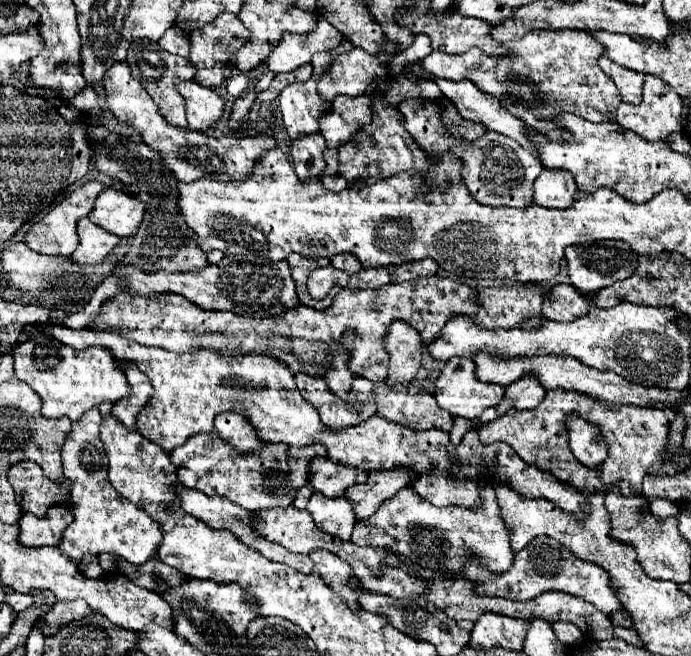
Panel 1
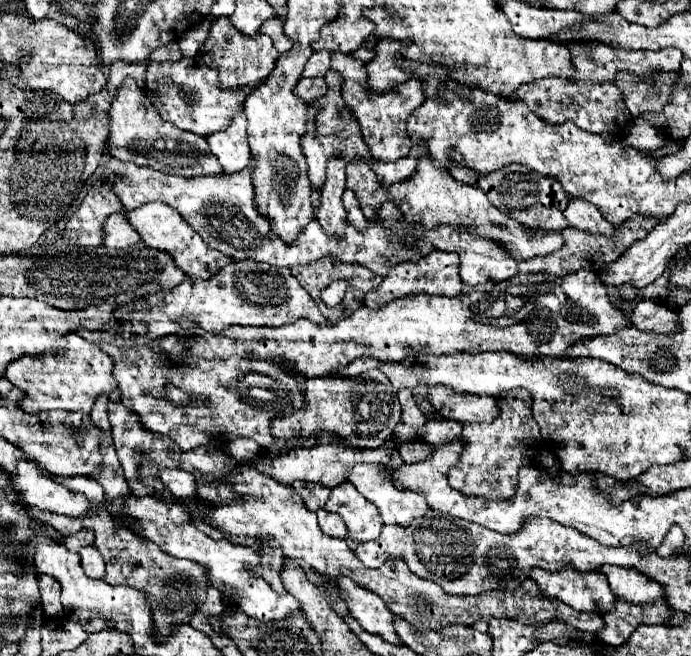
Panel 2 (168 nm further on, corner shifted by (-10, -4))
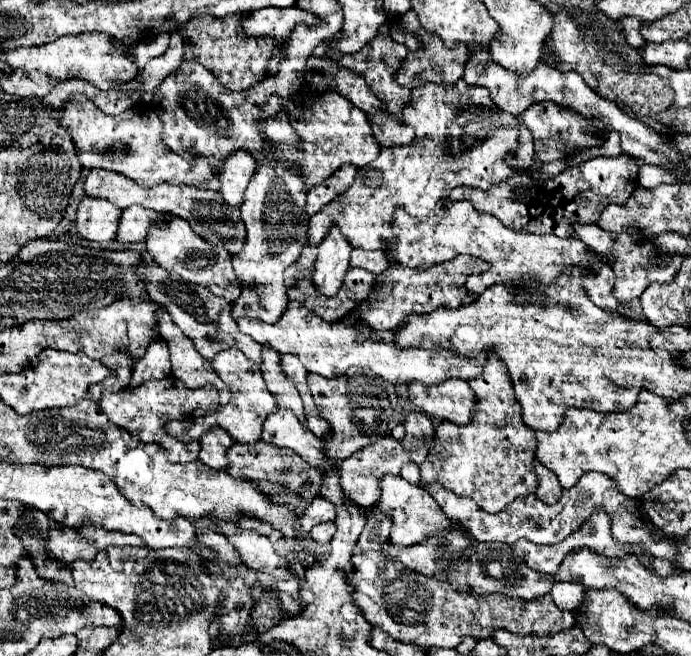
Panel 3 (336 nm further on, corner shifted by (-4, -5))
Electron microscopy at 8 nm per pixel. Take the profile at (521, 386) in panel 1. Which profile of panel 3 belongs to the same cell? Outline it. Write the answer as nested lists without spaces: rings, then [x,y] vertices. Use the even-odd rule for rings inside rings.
[[[489,352],[489,362],[485,364],[481,378],[475,378],[473,382],[469,382],[469,386],[473,388],[479,400],[477,418],[473,418],[473,424],[469,426],[453,426],[451,422],[441,422],[437,426],[433,446],[429,448],[429,454],[421,464],[421,486],[427,486],[429,482],[439,482],[457,496],[473,498],[483,510],[499,512],[515,498],[531,494],[537,488],[537,478],[533,474],[535,432],[521,420],[521,406],[513,394],[509,372],[505,370],[505,364],[497,358],[497,354]]]

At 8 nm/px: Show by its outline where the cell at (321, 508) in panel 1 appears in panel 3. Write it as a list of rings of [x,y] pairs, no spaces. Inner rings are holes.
[[[323,522],[323,524],[317,524],[313,530],[311,530],[311,538],[317,540],[317,542],[329,542],[335,534],[335,522]]]

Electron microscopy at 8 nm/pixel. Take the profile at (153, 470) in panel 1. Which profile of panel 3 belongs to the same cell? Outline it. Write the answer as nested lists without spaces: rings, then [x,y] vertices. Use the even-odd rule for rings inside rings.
[[[177,378],[149,380],[141,386],[137,386],[133,392],[105,394],[101,398],[101,408],[115,426],[131,432],[131,436],[137,436],[143,442],[157,442],[163,448],[173,450],[175,462],[197,460],[201,446],[199,446],[199,442],[179,442],[175,438],[169,438],[169,434],[165,434],[161,430],[161,426],[167,420],[173,420],[173,418],[187,418],[197,408],[217,408],[217,406],[219,406],[219,394],[217,394],[215,388],[205,386],[205,388],[199,388],[199,390],[187,390],[183,386],[183,382],[177,382]]]

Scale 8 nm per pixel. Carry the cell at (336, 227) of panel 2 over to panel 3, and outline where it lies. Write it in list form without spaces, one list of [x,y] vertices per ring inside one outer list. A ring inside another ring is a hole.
[[[331,224],[327,236],[319,244],[313,276],[317,290],[321,290],[325,296],[333,296],[341,288],[345,270],[349,268],[349,252],[351,246],[341,234],[341,228],[337,224]]]

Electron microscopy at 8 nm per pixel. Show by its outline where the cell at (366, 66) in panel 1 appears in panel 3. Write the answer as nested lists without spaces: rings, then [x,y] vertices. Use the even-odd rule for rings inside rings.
[[[409,10],[409,12],[405,12],[401,16],[401,28],[399,30],[401,32],[407,30],[409,34],[415,34],[421,40],[421,46],[417,50],[409,50],[407,58],[401,62],[401,68],[395,74],[395,80],[401,86],[405,86],[405,88],[417,88],[417,86],[423,86],[427,82],[439,82],[439,84],[447,82],[447,84],[451,84],[451,82],[457,82],[461,78],[463,66],[465,66],[465,62],[469,58],[469,50],[465,46],[455,46],[453,50],[445,50],[441,38],[425,34],[425,30],[421,30],[421,24],[417,22],[417,16],[413,14],[413,10]]]

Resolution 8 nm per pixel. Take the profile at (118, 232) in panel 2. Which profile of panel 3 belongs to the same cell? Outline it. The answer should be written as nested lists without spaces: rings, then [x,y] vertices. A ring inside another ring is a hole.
[[[131,206],[125,208],[121,218],[119,218],[119,228],[117,228],[117,242],[119,244],[133,244],[145,240],[147,228],[151,222],[165,218],[165,214],[155,212],[155,210],[145,210],[141,206]]]

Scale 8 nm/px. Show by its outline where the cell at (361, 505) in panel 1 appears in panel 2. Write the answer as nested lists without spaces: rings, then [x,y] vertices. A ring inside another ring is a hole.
[[[349,481],[331,489],[325,509],[329,513],[339,513],[343,517],[349,531],[349,539],[357,543],[371,541],[381,535],[383,521],[379,517],[379,509],[371,505]]]

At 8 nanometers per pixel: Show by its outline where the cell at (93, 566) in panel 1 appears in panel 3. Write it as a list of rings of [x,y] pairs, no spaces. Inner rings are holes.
[[[67,528],[63,534],[53,532],[53,538],[49,542],[49,552],[57,554],[57,558],[61,558],[65,564],[73,564],[75,560],[93,562],[95,554],[97,554],[93,550],[93,546],[85,546],[85,542],[75,538],[73,528]]]

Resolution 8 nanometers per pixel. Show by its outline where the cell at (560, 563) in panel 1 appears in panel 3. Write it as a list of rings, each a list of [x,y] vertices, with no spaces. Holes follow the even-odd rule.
[[[555,582],[551,598],[559,610],[575,610],[581,604],[581,592],[587,592],[581,582]]]

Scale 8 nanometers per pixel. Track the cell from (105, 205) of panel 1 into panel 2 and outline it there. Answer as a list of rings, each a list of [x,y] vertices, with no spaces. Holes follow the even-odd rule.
[[[153,201],[153,203],[145,203],[133,211],[127,211],[127,219],[129,223],[141,233],[141,239],[147,247],[151,249],[159,249],[159,251],[167,251],[171,253],[175,265],[185,271],[189,277],[213,277],[215,273],[219,273],[225,265],[231,263],[231,257],[215,251],[211,245],[207,245],[199,233],[195,233],[187,221],[183,221],[183,217],[179,217],[179,213],[169,207],[167,203],[161,201]]]

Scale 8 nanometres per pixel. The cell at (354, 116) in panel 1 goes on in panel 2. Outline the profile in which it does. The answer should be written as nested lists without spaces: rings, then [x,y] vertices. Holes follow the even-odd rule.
[[[333,53],[331,55],[331,69],[337,69],[343,75],[341,97],[345,101],[345,105],[355,111],[355,117],[357,117],[357,121],[361,125],[363,139],[371,147],[373,157],[377,161],[397,161],[397,159],[405,157],[409,153],[411,145],[413,145],[411,143],[411,137],[405,131],[407,117],[425,99],[423,89],[421,89],[421,81],[413,77],[413,79],[397,85],[395,89],[379,95],[379,93],[369,93],[369,89],[367,89],[367,69],[365,69],[365,63],[359,61],[357,57],[345,55],[345,53]]]

